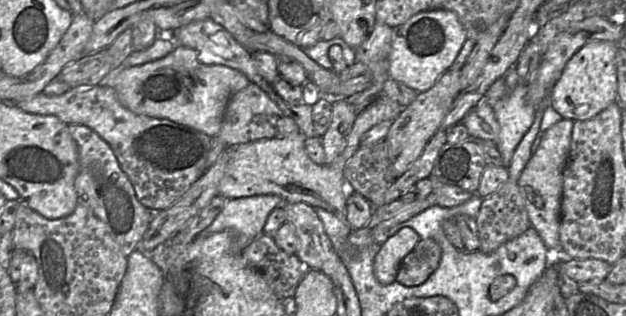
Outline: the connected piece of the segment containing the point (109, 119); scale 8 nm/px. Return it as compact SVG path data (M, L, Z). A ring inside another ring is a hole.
M108 85L70 88L57 96L40 93L16 105L26 113L53 115L68 125L84 125L96 132L112 149L138 201L150 210L172 206L207 170L210 136L168 119L135 114L120 103Z

